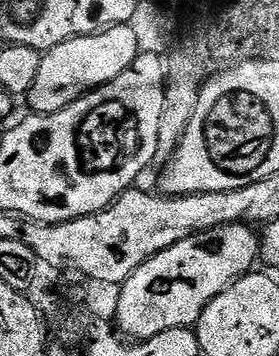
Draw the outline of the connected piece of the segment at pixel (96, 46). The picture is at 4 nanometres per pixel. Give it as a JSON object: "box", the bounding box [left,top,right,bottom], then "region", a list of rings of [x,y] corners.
{"box":[26,24,139,113],"region":[[[129,24],[112,25],[108,29],[100,30],[99,33],[75,37],[58,47],[47,50],[40,59],[38,79],[34,79],[34,87],[30,87],[30,91],[26,94],[29,110],[32,113],[53,113],[59,109],[65,109],[83,94],[97,89],[99,85],[118,79],[118,75],[122,75],[122,71],[129,69],[139,54],[138,36],[132,32]]]}

